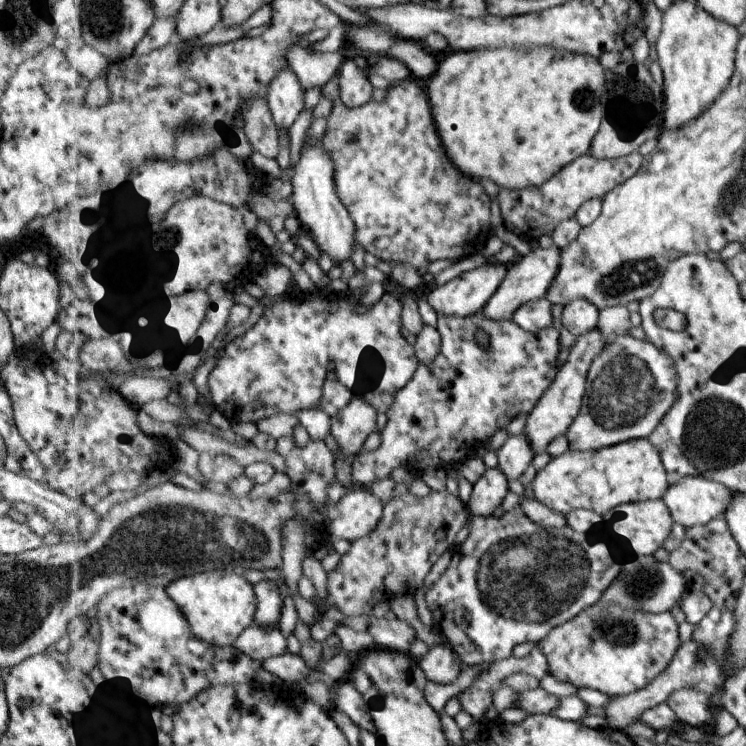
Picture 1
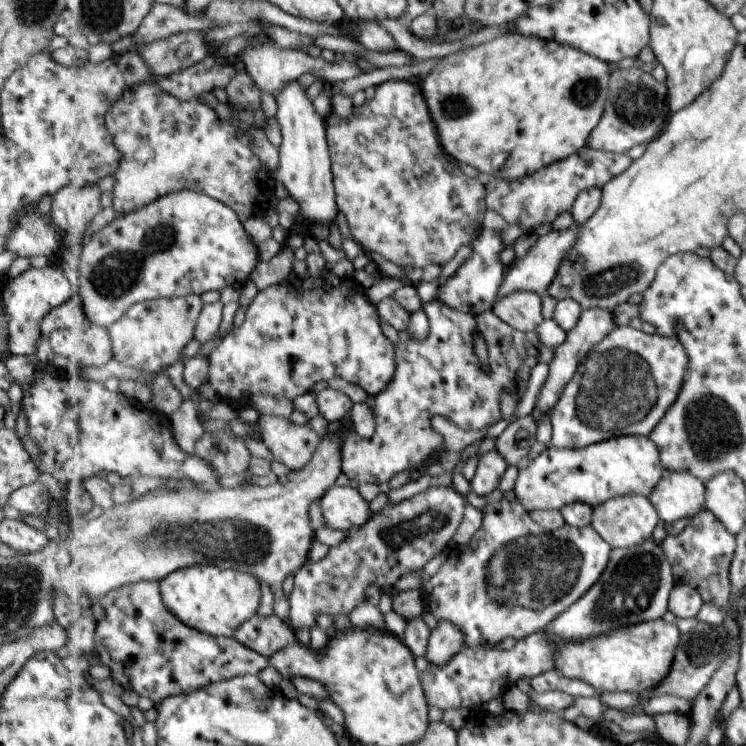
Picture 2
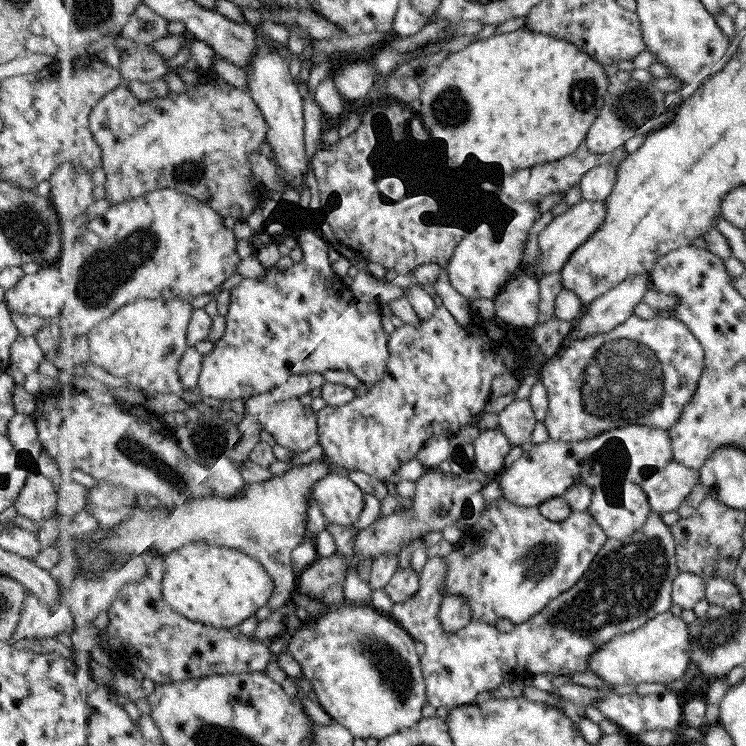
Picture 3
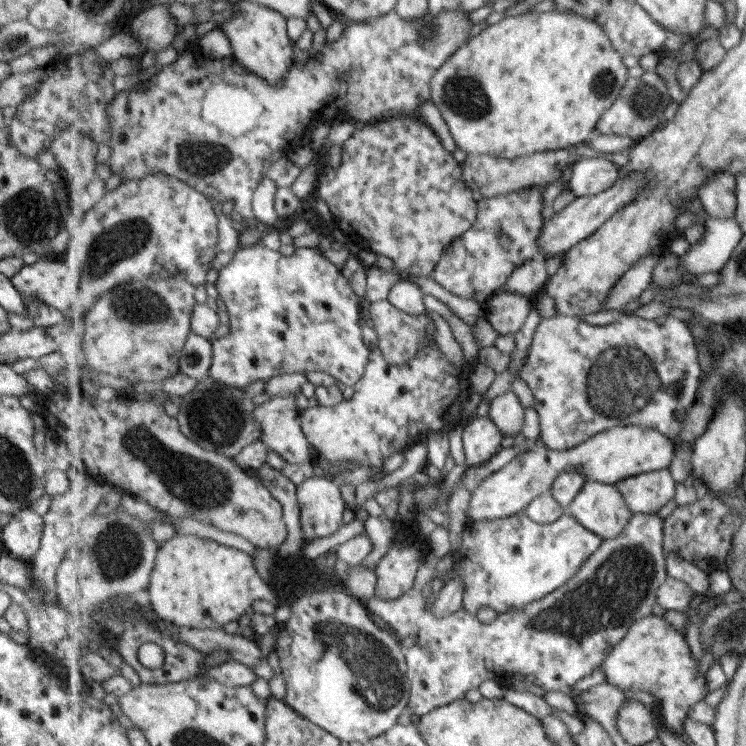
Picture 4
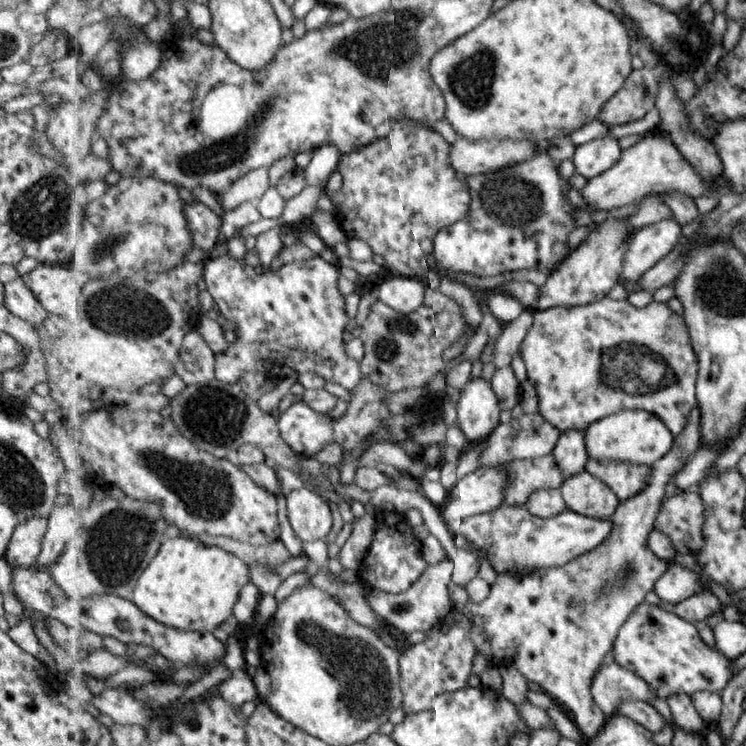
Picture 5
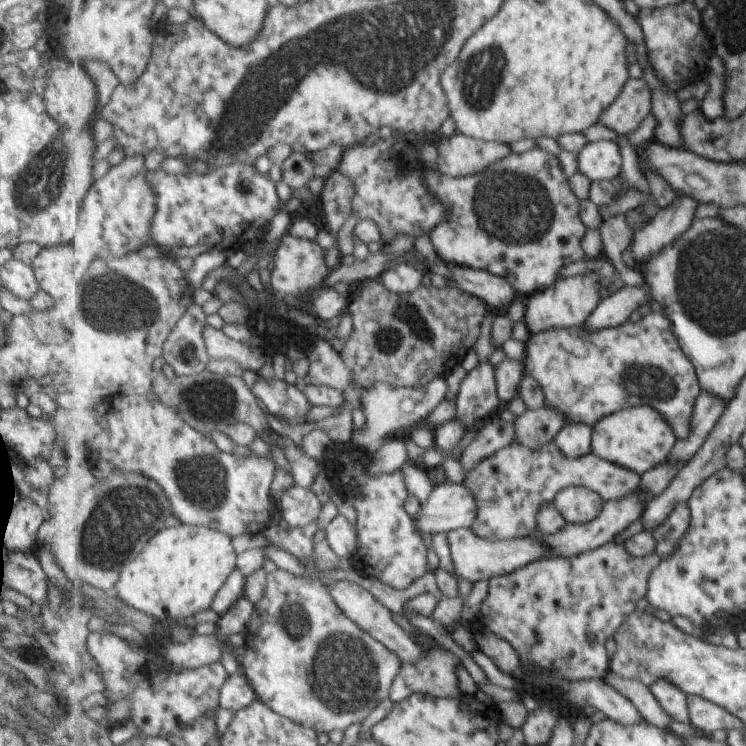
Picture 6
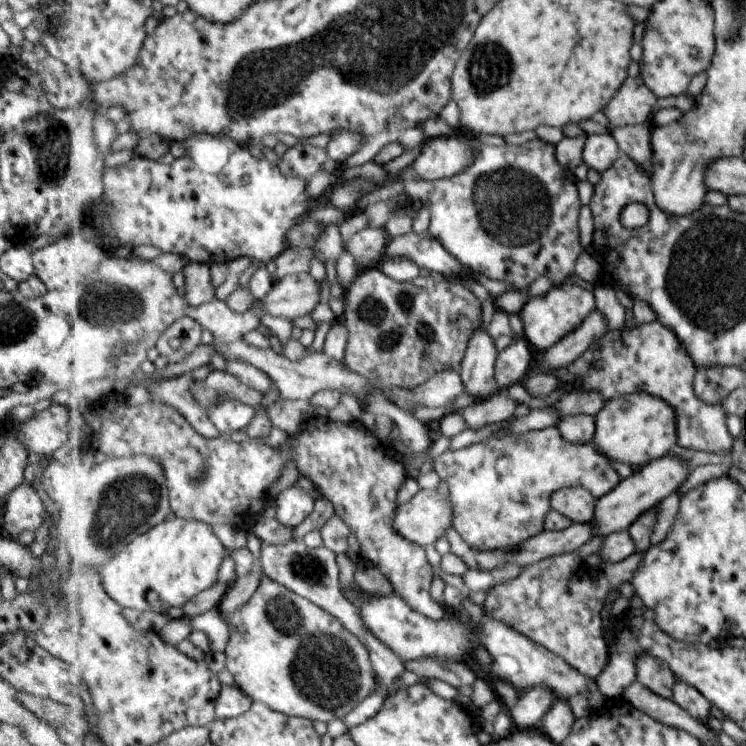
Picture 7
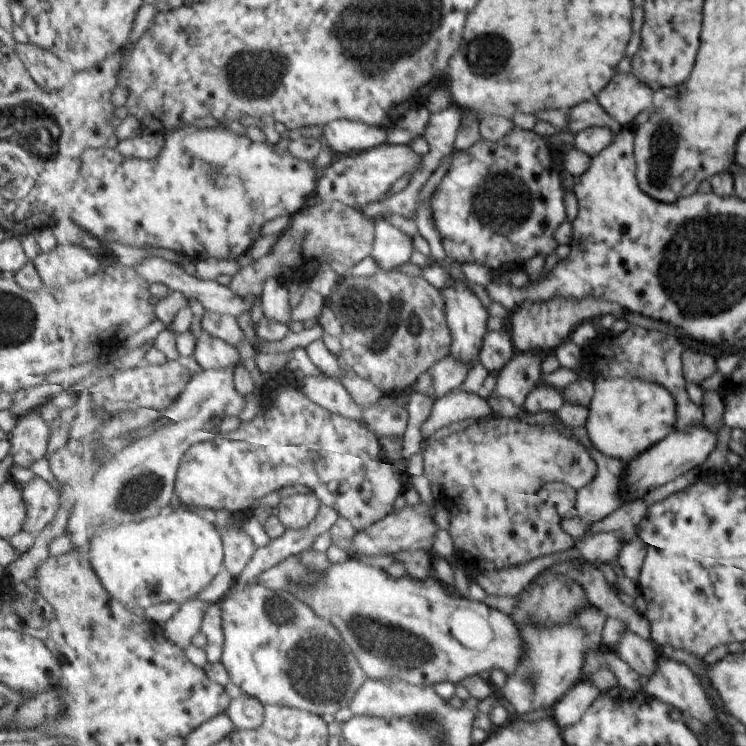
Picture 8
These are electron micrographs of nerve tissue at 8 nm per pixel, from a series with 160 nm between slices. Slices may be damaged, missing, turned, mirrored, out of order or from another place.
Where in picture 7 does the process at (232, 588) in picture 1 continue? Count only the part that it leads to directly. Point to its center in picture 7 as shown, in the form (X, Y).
(180, 558)

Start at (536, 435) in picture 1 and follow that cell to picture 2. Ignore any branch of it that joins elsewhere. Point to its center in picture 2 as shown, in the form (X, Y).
(596, 324)

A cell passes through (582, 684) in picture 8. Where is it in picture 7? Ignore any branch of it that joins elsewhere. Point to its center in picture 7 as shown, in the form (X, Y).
(560, 722)

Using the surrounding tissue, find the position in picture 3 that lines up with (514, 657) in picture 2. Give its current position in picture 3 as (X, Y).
(522, 651)

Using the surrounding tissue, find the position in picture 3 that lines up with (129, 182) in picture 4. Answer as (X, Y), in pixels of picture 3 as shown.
(121, 188)

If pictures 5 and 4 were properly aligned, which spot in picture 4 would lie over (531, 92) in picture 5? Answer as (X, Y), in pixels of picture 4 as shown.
(531, 100)

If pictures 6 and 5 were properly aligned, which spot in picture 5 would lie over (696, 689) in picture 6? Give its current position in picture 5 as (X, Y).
(696, 681)

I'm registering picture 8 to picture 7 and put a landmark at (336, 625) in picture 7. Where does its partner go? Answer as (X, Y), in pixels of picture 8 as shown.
(346, 628)

